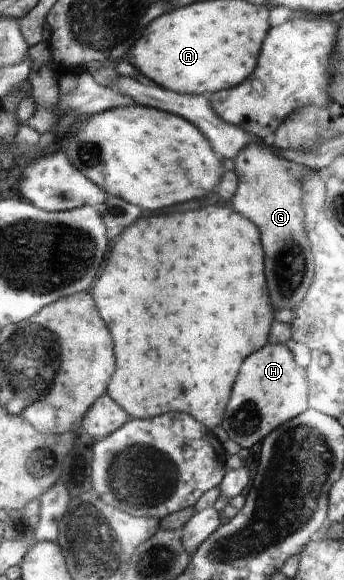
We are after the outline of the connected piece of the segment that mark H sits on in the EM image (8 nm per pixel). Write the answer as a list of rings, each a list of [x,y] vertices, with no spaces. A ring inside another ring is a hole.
[[[285,343],[265,345],[258,353],[248,355],[240,367],[234,383],[234,397],[230,397],[230,409],[226,409],[222,421],[224,431],[241,448],[250,449],[268,433],[308,409],[308,384],[306,371],[294,361]]]

